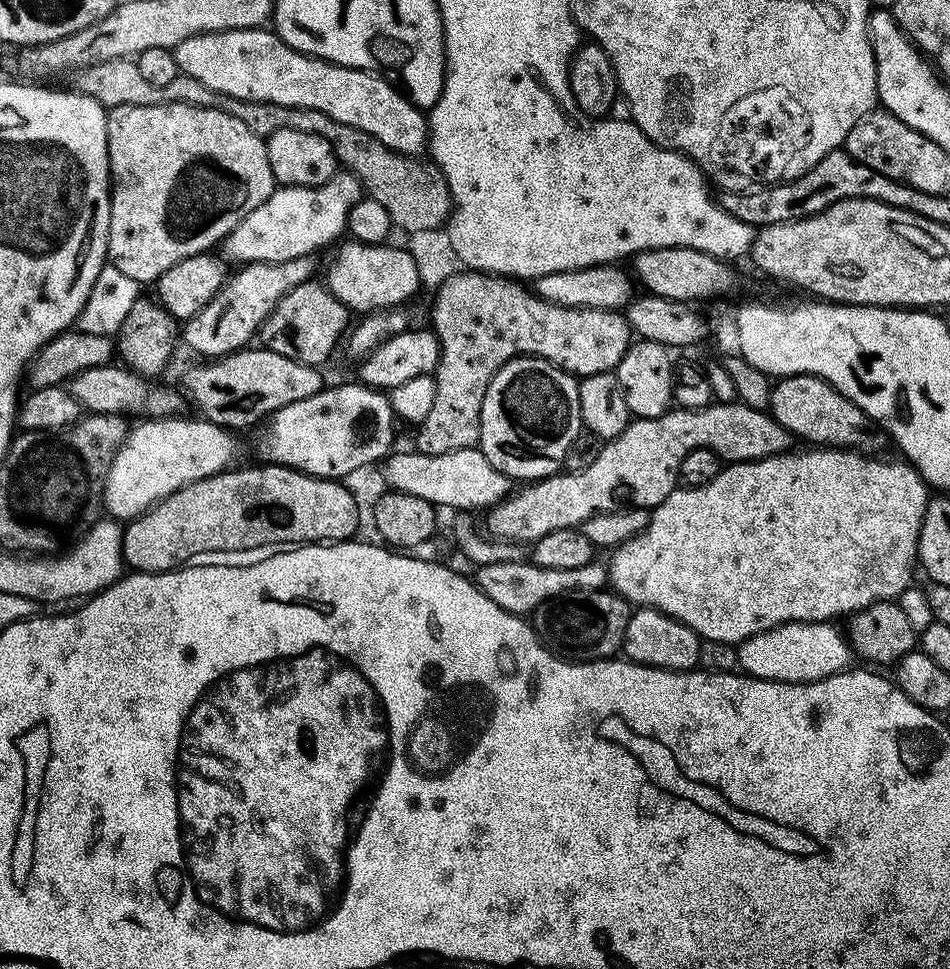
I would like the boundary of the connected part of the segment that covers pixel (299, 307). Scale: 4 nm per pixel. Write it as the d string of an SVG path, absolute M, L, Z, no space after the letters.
M292 288L277 302L267 319L261 324L259 337L262 336L263 345L276 353L294 357L304 364L313 363L312 356L324 357L328 346L332 345L340 336L344 328L345 305L337 300L331 292L321 290L313 296L303 294L304 290Z

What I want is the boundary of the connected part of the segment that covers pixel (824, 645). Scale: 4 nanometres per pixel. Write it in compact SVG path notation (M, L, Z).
M785 620L739 645L740 664L745 673L763 676L770 680L787 678L796 682L801 678L831 676L833 672L847 669L850 645L845 633L835 628L835 623L823 620Z

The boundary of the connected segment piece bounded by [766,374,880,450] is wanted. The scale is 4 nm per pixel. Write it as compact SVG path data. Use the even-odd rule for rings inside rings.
M785 376L771 385L766 404L775 420L788 429L789 433L802 431L804 420L813 420L836 439L833 441L844 446L855 446L860 450L872 450L868 448L874 447L880 440L879 426L850 397L843 396L840 391L837 385L829 384L823 376Z

